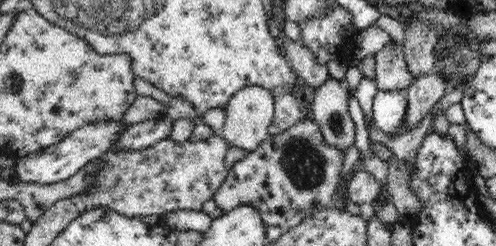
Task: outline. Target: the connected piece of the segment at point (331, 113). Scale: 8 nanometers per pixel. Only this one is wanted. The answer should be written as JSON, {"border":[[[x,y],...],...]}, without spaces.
{"border":[[[327,79],[315,89],[315,99],[311,103],[313,121],[321,127],[325,143],[343,153],[357,143],[355,123],[349,117],[349,99],[349,91],[339,79]]]}

